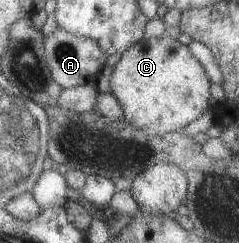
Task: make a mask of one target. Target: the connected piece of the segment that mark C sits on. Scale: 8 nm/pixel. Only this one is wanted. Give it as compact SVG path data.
M162 35L131 45L113 66L111 94L123 111L123 120L146 135L164 135L180 130L209 109L210 81L186 45Z

